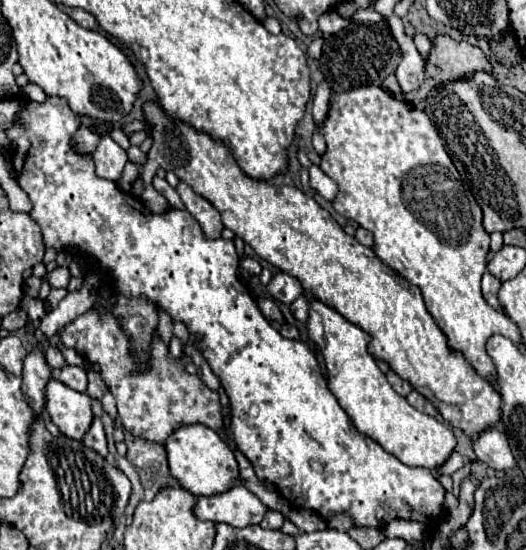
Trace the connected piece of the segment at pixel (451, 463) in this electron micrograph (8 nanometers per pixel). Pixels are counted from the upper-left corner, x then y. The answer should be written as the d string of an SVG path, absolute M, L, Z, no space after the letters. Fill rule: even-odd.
M453 451L451 453L451 457L447 457L447 461L443 463L443 465L439 465L439 469L437 469L437 475L453 475L459 467L463 467L467 461L465 461L465 457L463 455L459 455L457 451Z

